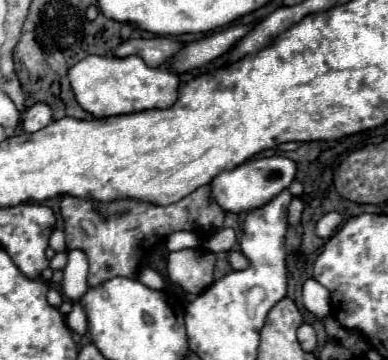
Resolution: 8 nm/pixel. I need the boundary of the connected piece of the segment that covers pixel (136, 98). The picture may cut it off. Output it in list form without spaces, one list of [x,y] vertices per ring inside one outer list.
[[[89,55],[69,69],[69,81],[77,103],[93,117],[113,117],[123,113],[167,109],[177,101],[179,77],[167,69],[147,67],[141,57]]]

